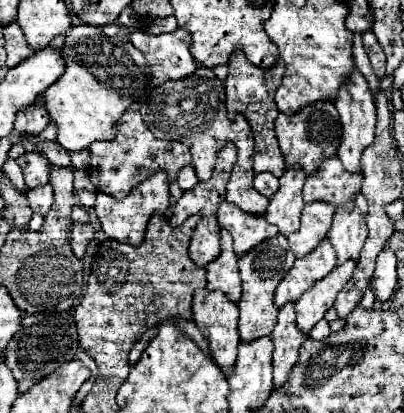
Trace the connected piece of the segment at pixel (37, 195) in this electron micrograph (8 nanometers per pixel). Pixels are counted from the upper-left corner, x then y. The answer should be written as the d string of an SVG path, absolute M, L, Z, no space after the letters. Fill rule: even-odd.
M41 185L41 187L29 189L27 199L29 199L29 205L35 213L47 215L49 209L53 207L53 187L51 185Z

